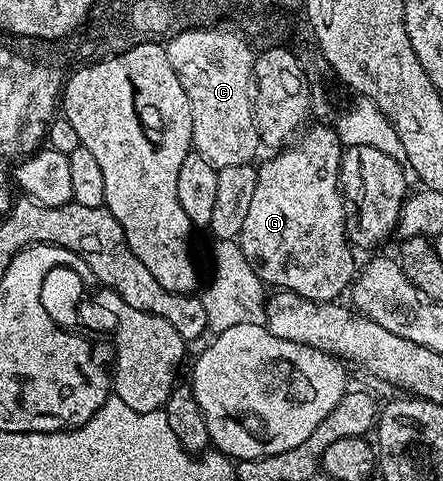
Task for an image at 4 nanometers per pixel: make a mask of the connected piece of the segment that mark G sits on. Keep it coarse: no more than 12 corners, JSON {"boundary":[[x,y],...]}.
{"boundary":[[340,138],[259,164],[238,242],[264,285],[339,300],[358,271]]}

